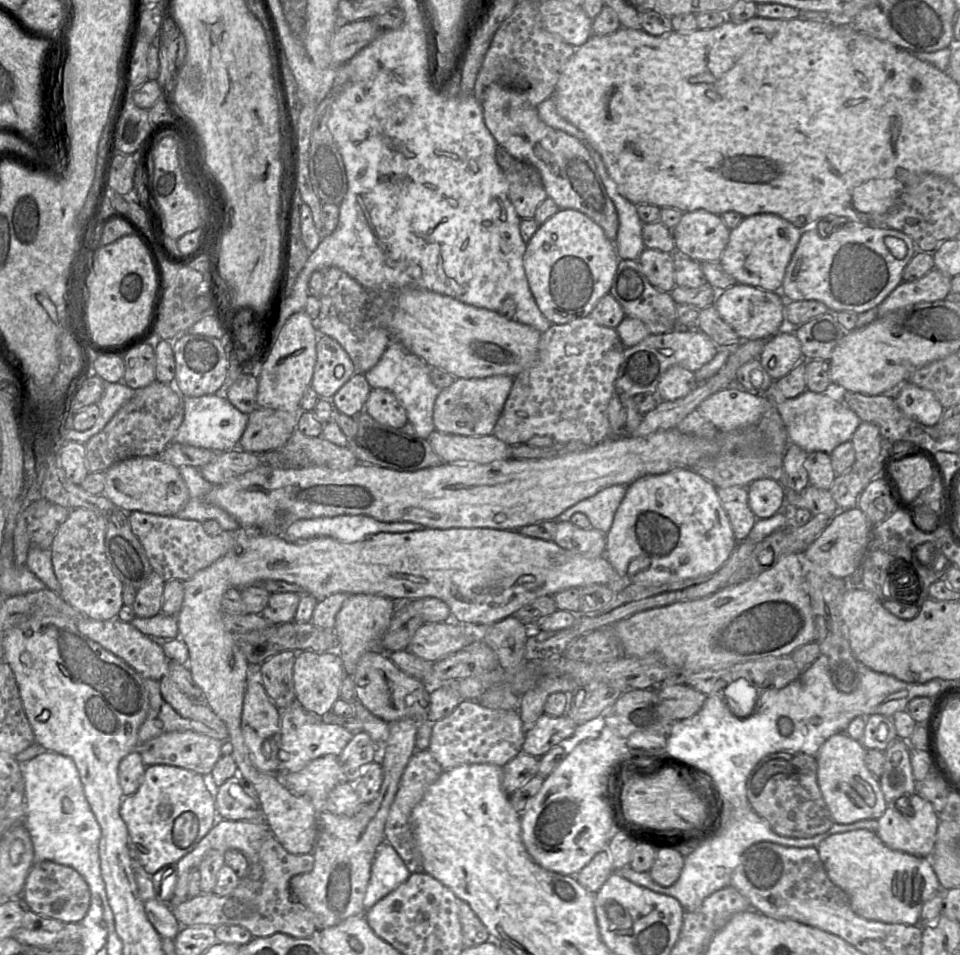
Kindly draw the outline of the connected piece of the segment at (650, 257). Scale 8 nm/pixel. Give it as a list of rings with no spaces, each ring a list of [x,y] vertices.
[[[646,247],[638,261],[643,273],[653,287],[663,292],[670,292],[675,287],[672,253]]]

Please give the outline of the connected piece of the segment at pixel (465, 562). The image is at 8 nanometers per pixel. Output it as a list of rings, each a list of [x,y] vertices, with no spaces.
[[[449,528],[449,529],[423,529],[420,531],[413,531],[413,532],[406,532],[406,533],[379,533],[374,536],[371,536],[363,541],[355,542],[355,543],[344,543],[342,541],[336,540],[332,537],[328,536],[320,536],[315,537],[306,541],[298,541],[293,542],[287,540],[284,535],[271,535],[271,534],[264,534],[260,531],[252,531],[249,534],[239,534],[237,538],[237,544],[233,547],[233,549],[215,561],[210,566],[198,571],[190,580],[185,581],[185,591],[184,591],[184,599],[182,606],[177,614],[177,622],[178,622],[178,636],[181,640],[183,640],[189,651],[189,661],[187,664],[187,668],[189,669],[192,678],[195,684],[201,689],[203,692],[203,700],[204,702],[212,709],[212,711],[225,723],[228,731],[228,741],[232,745],[232,756],[234,761],[237,765],[238,775],[242,776],[251,784],[253,785],[254,789],[256,790],[262,810],[263,810],[263,817],[266,820],[267,824],[269,825],[270,831],[275,835],[277,840],[283,845],[283,847],[291,854],[295,855],[302,855],[313,852],[316,838],[318,835],[318,816],[319,813],[315,810],[313,804],[311,803],[310,799],[303,795],[296,795],[282,786],[279,781],[277,780],[276,776],[273,774],[265,773],[258,770],[252,761],[250,760],[248,748],[244,742],[244,737],[241,731],[241,716],[242,716],[242,708],[243,708],[243,700],[247,682],[249,680],[249,663],[247,662],[246,657],[237,646],[233,638],[233,632],[231,632],[223,623],[222,613],[223,608],[221,605],[221,599],[223,594],[229,588],[238,588],[242,589],[247,586],[260,584],[266,580],[283,580],[289,583],[296,584],[300,586],[306,594],[312,595],[315,597],[319,602],[322,601],[327,596],[337,593],[337,592],[344,592],[347,594],[374,594],[374,595],[381,595],[388,597],[390,599],[423,599],[434,597],[444,601],[450,608],[451,611],[451,619],[465,624],[465,625],[476,625],[485,627],[491,625],[495,622],[498,622],[504,618],[507,618],[513,615],[517,610],[522,608],[524,605],[530,603],[531,601],[535,600],[538,597],[549,595],[554,596],[556,593],[563,591],[570,587],[577,587],[581,588],[584,586],[592,585],[592,584],[601,584],[611,587],[615,592],[622,590],[625,586],[626,581],[622,577],[620,577],[611,563],[608,561],[606,555],[596,557],[596,558],[588,558],[585,557],[577,552],[565,549],[560,547],[554,541],[548,541],[544,539],[538,539],[533,537],[528,537],[522,535],[517,530],[500,530],[500,529],[492,529],[492,528]]]

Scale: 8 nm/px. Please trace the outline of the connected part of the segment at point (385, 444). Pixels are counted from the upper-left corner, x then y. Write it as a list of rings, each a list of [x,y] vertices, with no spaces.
[[[365,410],[353,416],[358,424],[357,434],[350,439],[348,448],[355,454],[359,463],[374,465],[396,471],[413,472],[437,467],[444,462],[433,450],[427,439],[408,435],[374,420]]]

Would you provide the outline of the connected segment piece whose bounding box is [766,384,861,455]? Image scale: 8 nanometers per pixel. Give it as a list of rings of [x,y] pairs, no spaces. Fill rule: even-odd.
[[[832,385],[830,391],[814,393],[806,389],[795,398],[766,397],[773,409],[780,415],[786,428],[788,439],[807,453],[820,451],[831,454],[840,444],[851,441],[852,435],[860,425],[859,417],[842,401],[844,388]]]

